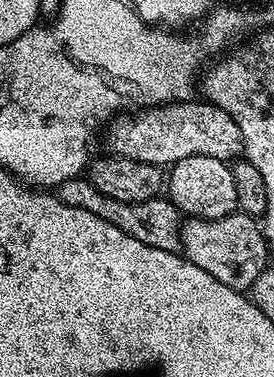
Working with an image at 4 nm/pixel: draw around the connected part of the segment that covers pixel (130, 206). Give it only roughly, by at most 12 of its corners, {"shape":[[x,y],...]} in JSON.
{"shape":[[89,179],[77,208],[156,250],[183,251],[184,217],[169,198],[116,202]]}

